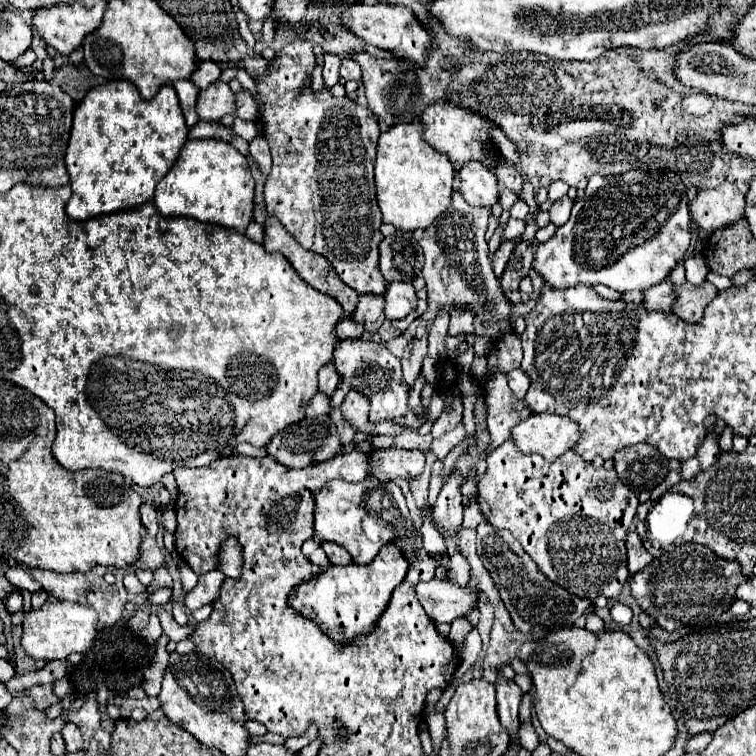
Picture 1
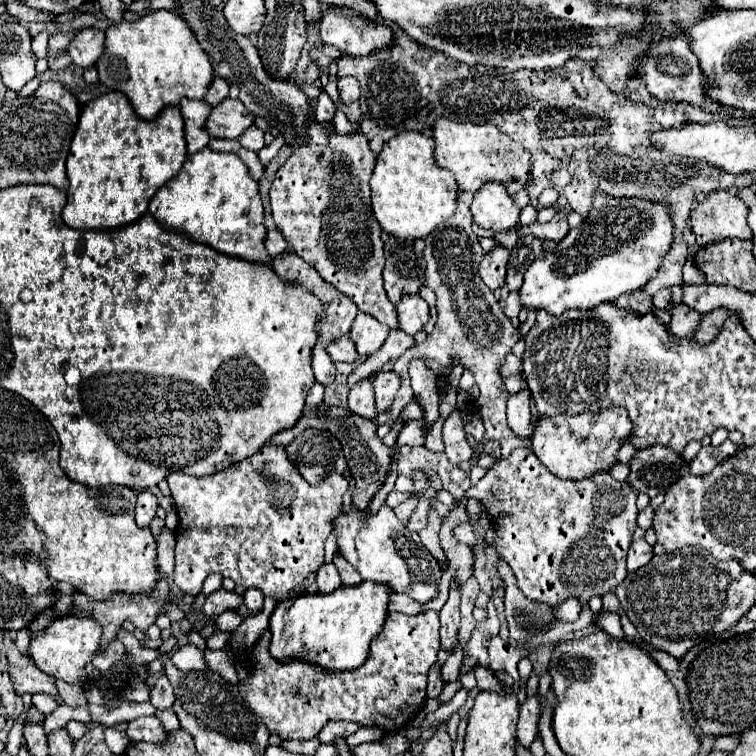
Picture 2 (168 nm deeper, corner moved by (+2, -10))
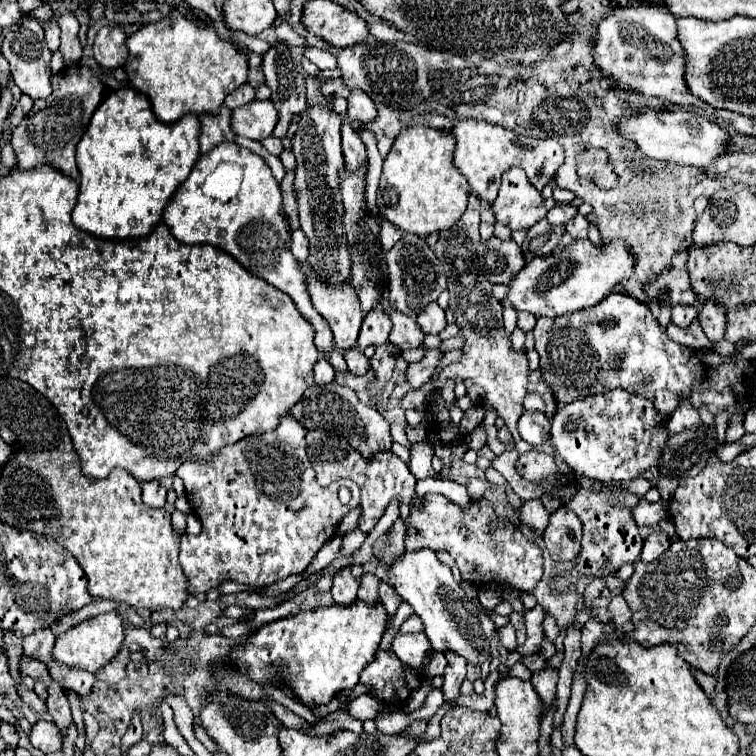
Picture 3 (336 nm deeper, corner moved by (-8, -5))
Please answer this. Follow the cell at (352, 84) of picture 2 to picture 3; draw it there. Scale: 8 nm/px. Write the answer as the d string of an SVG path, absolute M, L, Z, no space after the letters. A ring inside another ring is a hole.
M352 90L346 100L348 100L348 116L350 116L350 120L370 124L376 118L374 102L368 98L366 92Z

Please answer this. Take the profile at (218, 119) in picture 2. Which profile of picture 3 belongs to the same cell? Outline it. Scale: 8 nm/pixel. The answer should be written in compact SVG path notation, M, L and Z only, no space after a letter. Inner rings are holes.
M252 100L232 110L230 126L238 136L262 140L272 134L278 122L278 112L272 100Z

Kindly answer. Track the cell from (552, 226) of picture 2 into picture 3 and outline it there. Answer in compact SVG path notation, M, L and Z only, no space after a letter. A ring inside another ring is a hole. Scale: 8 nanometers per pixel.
M576 214L568 224L566 232L572 234L572 238L586 238L588 236L588 220L582 214Z

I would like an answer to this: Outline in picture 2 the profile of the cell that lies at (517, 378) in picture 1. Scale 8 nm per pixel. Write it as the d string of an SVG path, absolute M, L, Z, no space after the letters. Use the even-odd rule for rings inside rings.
M520 391L508 399L508 427L520 437L530 439L534 425L530 413L530 391Z

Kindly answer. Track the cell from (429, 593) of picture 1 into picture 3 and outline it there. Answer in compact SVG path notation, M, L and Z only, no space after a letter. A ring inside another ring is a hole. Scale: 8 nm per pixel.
M380 582L378 596L380 596L380 602L386 606L386 610L388 610L390 616L394 616L396 610L398 610L398 606L404 602L388 582Z

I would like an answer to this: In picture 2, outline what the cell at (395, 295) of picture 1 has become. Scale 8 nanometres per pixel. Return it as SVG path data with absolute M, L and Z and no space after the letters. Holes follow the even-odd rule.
M420 295L404 297L396 305L396 311L398 311L398 319L400 319L400 329L408 335L416 335L418 331L422 331L430 319L428 303Z

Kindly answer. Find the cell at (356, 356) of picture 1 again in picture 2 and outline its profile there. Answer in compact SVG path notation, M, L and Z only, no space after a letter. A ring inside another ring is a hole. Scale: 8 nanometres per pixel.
M394 371L388 373L376 373L372 375L372 383L376 389L376 407L378 411L384 411L390 407L390 403L394 401L396 391L400 389L400 375Z

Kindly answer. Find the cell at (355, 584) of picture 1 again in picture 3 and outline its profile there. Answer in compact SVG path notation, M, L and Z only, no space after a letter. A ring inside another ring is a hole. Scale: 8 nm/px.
M356 600L350 606L332 604L304 610L264 624L242 648L236 648L230 658L258 684L276 684L280 680L290 684L304 704L326 704L338 690L358 684L360 672L374 660L386 632L386 620L388 614L382 602L366 604Z

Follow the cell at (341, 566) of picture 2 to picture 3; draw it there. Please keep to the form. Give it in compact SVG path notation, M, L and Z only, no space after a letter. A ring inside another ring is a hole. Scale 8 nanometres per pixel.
M364 574L358 588L358 600L364 600L368 604L378 602L378 578L374 574Z

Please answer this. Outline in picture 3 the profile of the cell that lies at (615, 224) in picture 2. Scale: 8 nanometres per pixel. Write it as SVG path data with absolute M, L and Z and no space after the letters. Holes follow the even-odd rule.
M590 238L574 240L568 246L558 244L552 254L534 258L514 276L508 300L518 310L532 312L534 316L556 318L602 302L618 284L634 274L634 264L636 258L622 238L612 238L598 246L594 246Z

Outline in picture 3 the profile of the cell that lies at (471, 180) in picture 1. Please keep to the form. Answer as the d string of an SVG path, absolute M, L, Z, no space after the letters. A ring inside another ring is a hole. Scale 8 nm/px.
M510 168L504 172L492 210L496 222L508 226L510 230L530 228L546 216L544 198L528 182L526 174L520 168Z

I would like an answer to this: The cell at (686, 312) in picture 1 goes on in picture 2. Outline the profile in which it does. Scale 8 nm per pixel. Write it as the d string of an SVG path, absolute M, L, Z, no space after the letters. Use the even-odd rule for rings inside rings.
M724 307L714 309L712 313L704 315L704 319L702 319L702 323L700 323L700 329L698 329L696 335L694 335L696 341L698 341L700 345L712 343L712 341L716 339L716 335L720 333L720 327L724 325L724 321L730 319L730 317L740 317L740 315L734 315L732 311L724 311Z

